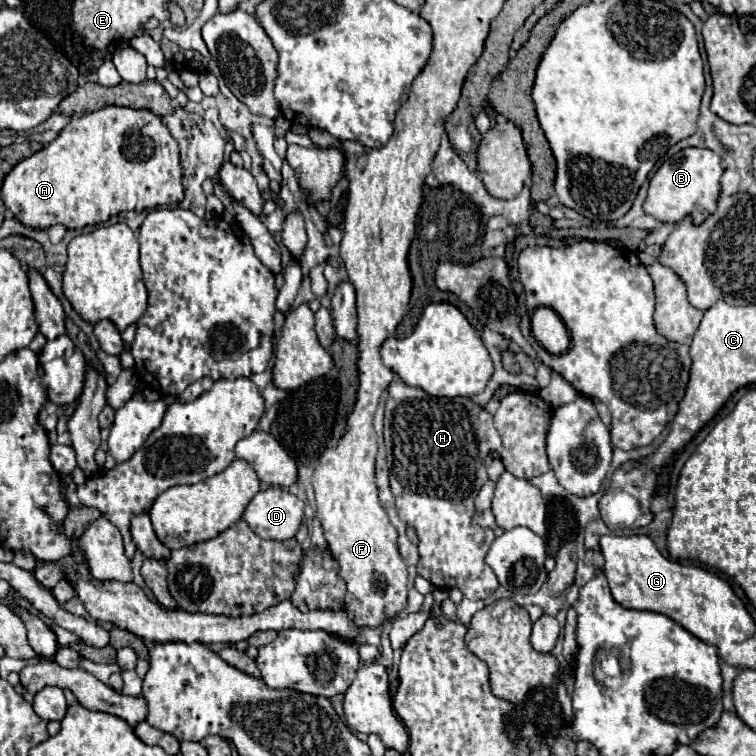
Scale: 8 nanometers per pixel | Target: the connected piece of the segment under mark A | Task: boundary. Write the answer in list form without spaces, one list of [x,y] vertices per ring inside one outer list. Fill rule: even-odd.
[[[105,106],[71,120],[51,144],[21,160],[5,176],[1,200],[21,224],[41,230],[55,224],[63,224],[69,230],[81,230],[85,226],[107,222],[121,212],[141,212],[155,206],[179,204],[183,200],[179,146],[161,118],[153,112]]]

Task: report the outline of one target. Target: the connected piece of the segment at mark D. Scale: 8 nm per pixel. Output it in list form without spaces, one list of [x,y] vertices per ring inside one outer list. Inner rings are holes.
[[[285,488],[259,490],[247,504],[243,520],[251,530],[269,540],[289,540],[303,522],[303,502]]]

